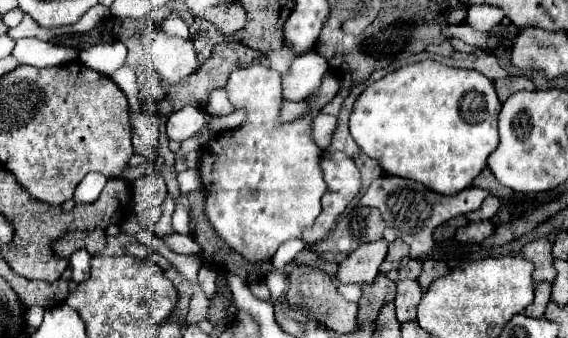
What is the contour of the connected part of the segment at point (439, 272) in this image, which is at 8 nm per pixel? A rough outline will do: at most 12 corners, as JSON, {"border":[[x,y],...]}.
{"border":[[424,261],[418,283],[422,291],[450,269],[444,261]]}

